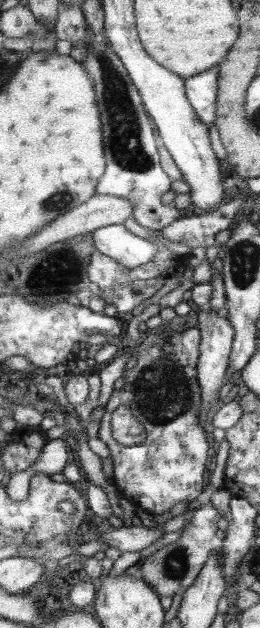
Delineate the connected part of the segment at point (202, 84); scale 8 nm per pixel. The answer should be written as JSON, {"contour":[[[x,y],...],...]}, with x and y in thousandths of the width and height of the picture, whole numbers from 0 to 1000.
{"contour":[[[835,108],[712,124],[727,159],[800,204],[835,183],[835,137],[842,137],[835,127],[842,127]]]}

